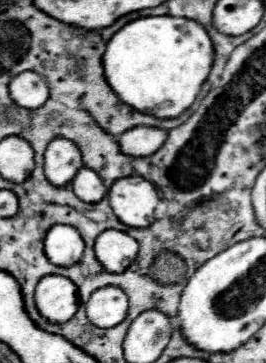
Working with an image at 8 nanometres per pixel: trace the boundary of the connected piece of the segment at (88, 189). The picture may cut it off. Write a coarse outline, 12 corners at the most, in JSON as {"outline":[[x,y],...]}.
{"outline":[[86,166],[74,176],[80,200],[100,202],[106,196],[100,176]]}

